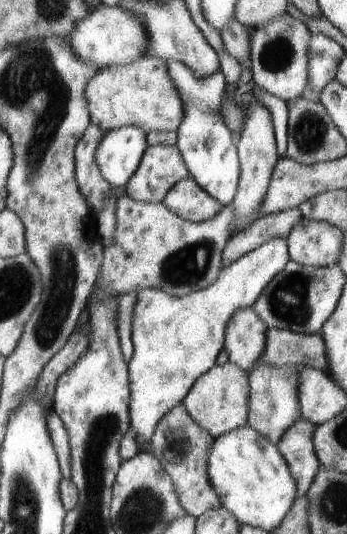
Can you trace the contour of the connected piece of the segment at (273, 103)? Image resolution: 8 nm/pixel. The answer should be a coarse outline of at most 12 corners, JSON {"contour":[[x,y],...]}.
{"contour":[[253,89],[271,114],[278,157],[287,157],[288,107],[282,99]]}

